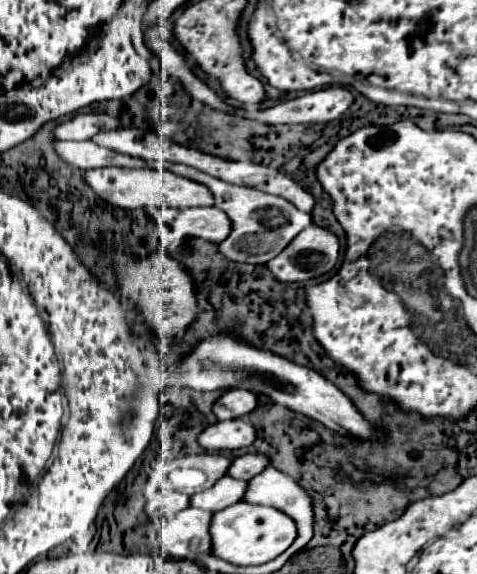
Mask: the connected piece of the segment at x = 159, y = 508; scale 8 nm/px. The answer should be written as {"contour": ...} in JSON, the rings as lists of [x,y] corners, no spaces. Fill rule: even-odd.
{"contour":[[[158,492],[148,500],[146,512],[154,522],[158,522],[158,518],[162,518],[162,516],[172,518],[176,512],[180,512],[188,506],[190,506],[190,496],[188,494],[182,494],[182,492],[162,494],[162,492]]]}

